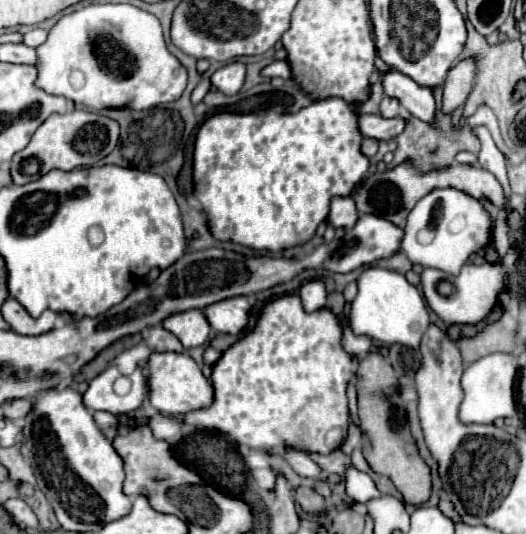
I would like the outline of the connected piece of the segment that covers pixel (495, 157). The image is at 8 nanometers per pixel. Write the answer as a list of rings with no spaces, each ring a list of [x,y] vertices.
[[[473,127],[473,135],[481,141],[483,149],[479,151],[479,163],[483,169],[491,171],[499,183],[503,183],[507,195],[509,195],[509,181],[507,181],[507,171],[505,171],[505,159],[503,159],[503,153],[497,149],[497,145],[493,143],[489,131],[485,127]]]

